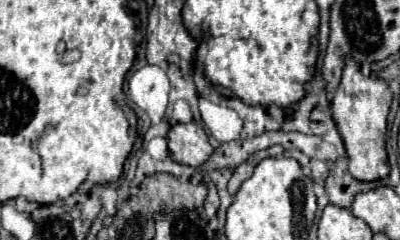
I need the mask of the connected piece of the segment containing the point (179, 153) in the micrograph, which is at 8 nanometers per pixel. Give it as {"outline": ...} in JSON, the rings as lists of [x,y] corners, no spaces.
{"outline":[[[195,121],[173,125],[167,135],[167,143],[173,161],[195,169],[207,163],[209,155],[213,155],[213,147],[205,129]]]}

